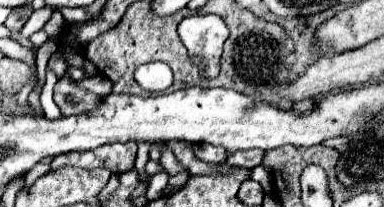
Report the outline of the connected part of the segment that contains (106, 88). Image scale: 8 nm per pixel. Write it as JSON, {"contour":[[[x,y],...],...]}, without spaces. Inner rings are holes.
{"contour":[[[100,74],[82,81],[77,81],[77,85],[85,90],[93,92],[101,98],[105,98],[111,94],[113,87],[112,82]]]}

